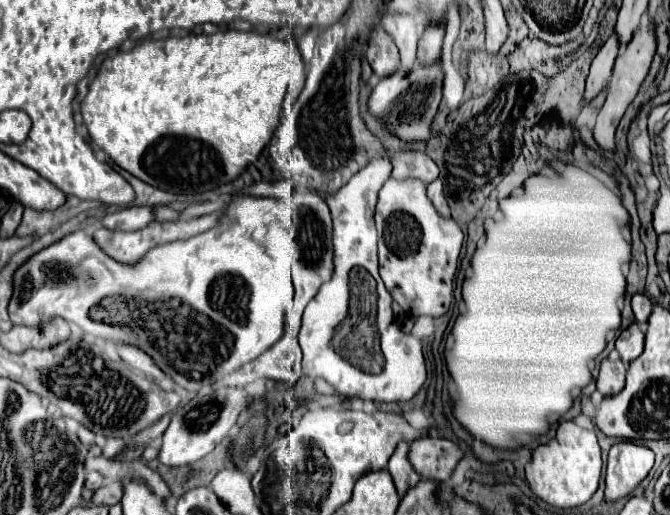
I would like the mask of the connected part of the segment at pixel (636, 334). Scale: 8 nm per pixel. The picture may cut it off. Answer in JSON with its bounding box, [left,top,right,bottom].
[616,323,644,365]

